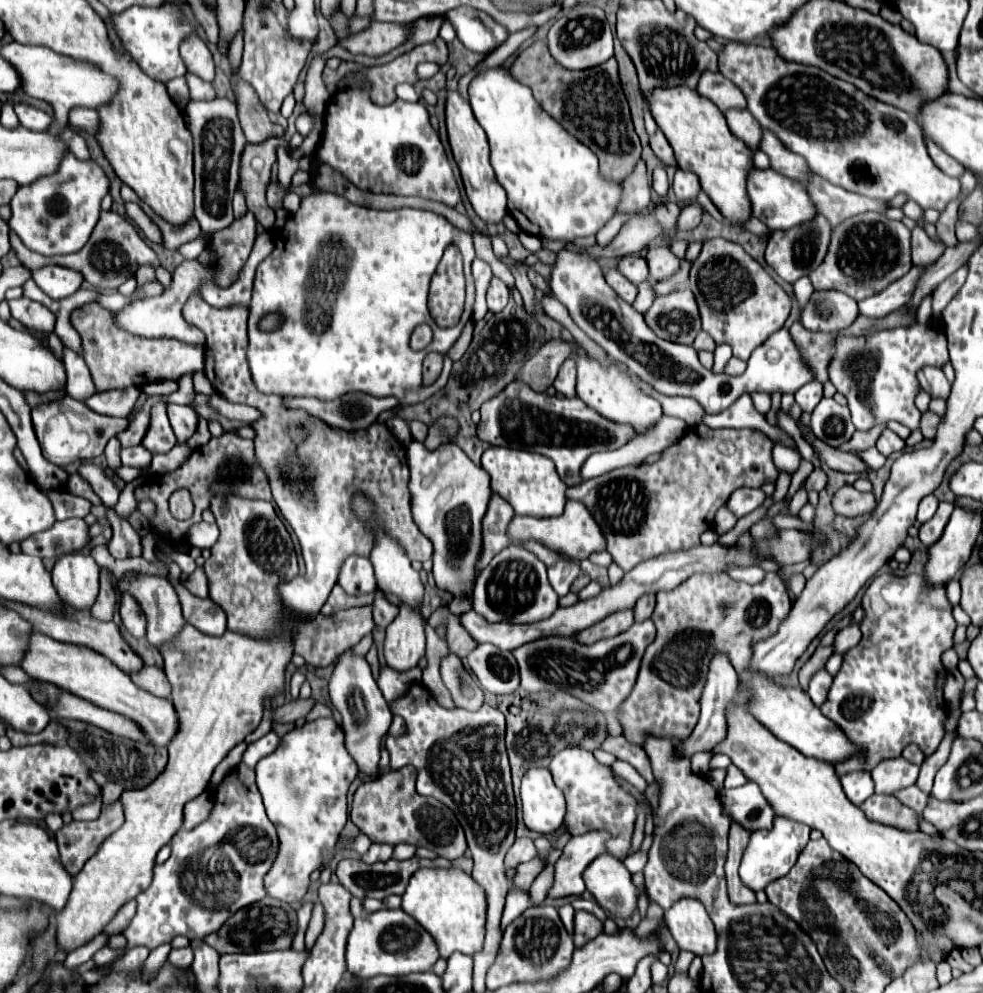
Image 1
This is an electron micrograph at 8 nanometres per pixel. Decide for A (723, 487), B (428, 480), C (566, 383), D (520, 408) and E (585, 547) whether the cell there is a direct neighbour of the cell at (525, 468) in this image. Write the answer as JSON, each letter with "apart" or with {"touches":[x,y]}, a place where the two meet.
{"A":{"touches":[565,493]},"B":{"touches":[488,476]},"C":"apart","D":{"touches":[538,454]},"E":{"touches":[545,516]}}

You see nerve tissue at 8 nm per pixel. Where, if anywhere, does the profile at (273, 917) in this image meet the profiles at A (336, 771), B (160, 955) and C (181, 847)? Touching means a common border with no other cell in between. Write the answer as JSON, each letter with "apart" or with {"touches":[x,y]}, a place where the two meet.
{"A":{"touches":[280,900]},"B":"apart","C":{"touches":[214,931]}}

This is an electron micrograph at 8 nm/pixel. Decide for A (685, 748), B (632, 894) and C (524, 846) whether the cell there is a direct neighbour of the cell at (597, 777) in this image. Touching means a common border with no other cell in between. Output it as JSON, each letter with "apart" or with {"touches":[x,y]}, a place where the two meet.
{"A":"apart","B":{"touches":[615,856]},"C":"apart"}

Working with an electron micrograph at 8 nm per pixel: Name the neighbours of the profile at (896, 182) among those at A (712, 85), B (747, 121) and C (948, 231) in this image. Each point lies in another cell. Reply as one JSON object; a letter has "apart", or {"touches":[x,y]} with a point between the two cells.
{"A":{"touches":[736,86]},"B":{"touches":[754,117]},"C":{"touches":[947,206]}}

